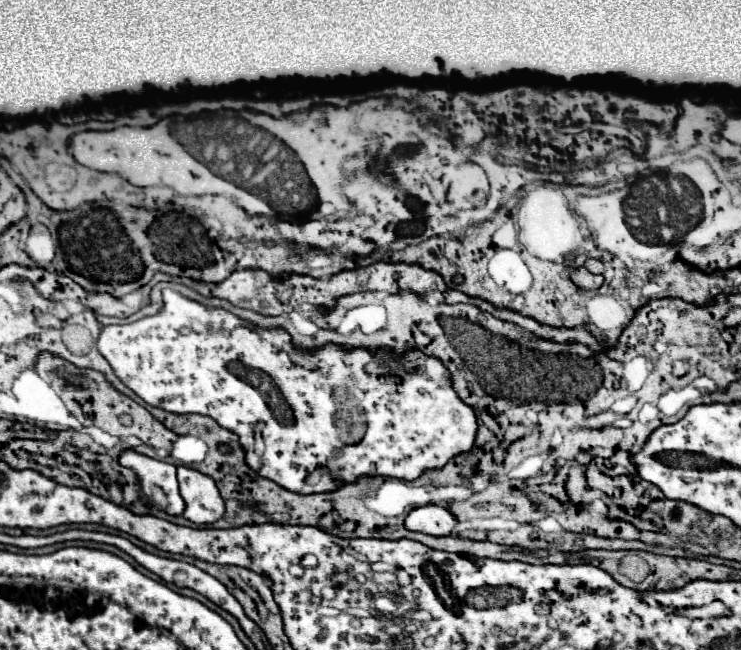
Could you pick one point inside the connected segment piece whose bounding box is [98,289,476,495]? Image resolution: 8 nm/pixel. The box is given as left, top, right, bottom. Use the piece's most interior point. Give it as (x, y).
(292, 410)

